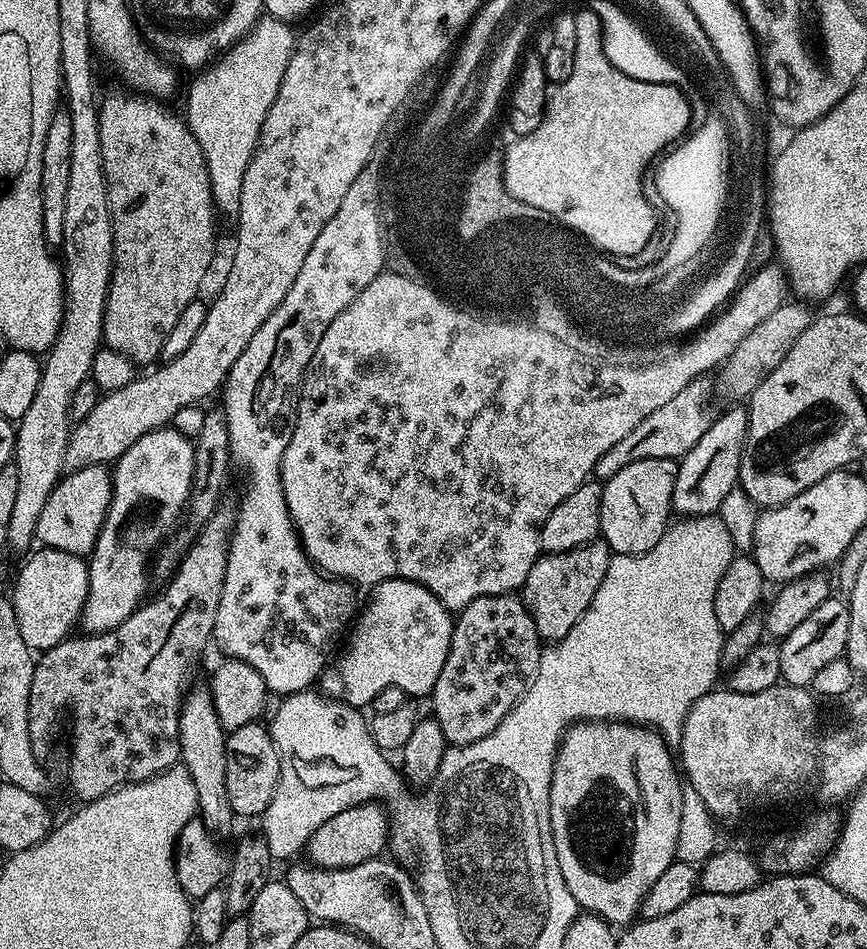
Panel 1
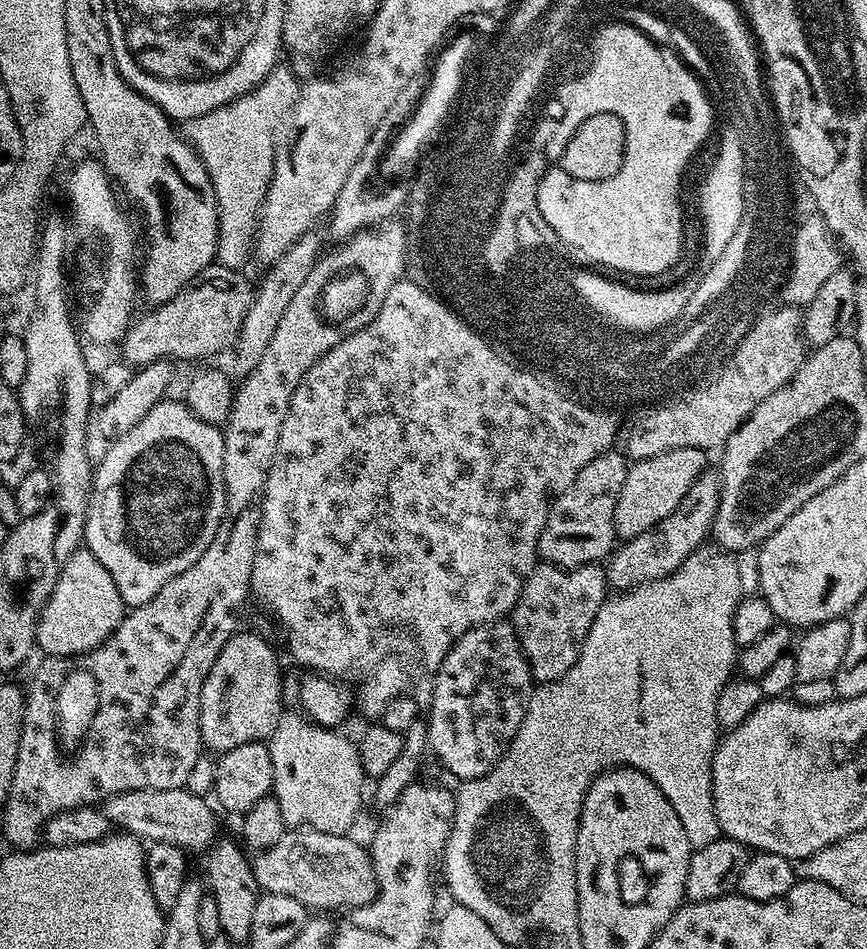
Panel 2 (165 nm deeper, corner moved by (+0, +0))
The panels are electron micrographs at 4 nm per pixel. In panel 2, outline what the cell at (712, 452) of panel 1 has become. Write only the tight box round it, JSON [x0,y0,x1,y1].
[606,470,720,590]

